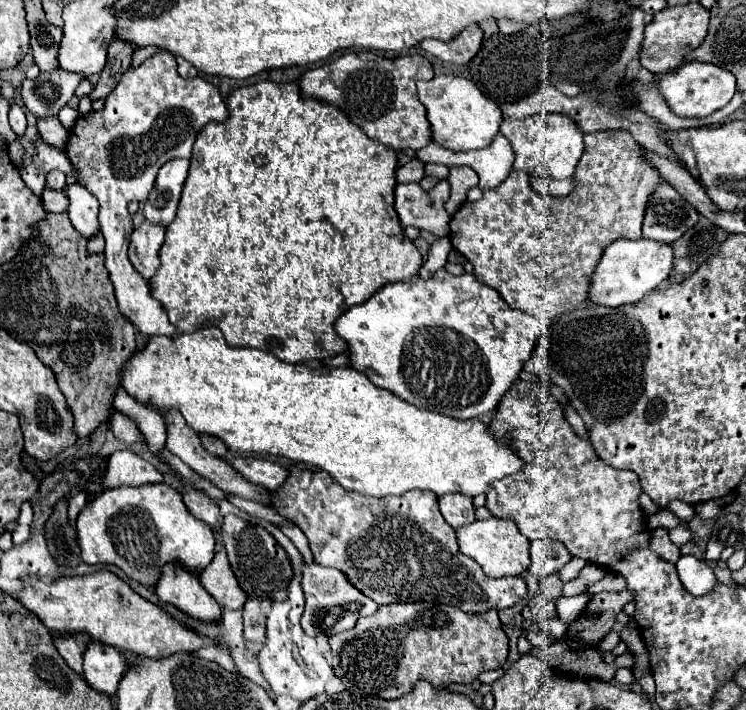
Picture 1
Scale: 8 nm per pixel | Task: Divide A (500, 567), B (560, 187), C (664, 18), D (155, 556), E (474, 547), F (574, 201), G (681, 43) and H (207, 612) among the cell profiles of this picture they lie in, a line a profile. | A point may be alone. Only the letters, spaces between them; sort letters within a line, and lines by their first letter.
A E
B
C G
D
F
H

